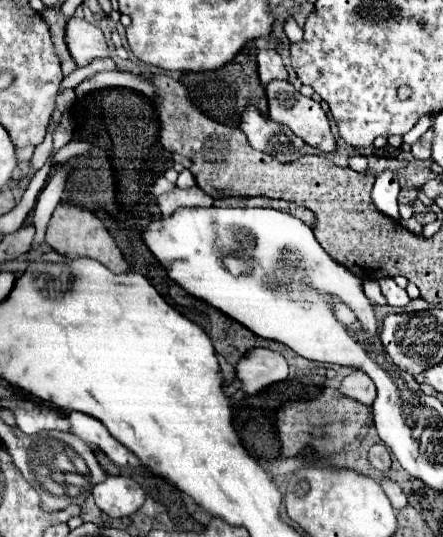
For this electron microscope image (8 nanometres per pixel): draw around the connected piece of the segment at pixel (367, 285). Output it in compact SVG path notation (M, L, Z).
M373 279L363 281L363 289L365 289L365 295L367 295L375 305L387 305L387 301L385 301L385 297L383 297L377 281L373 281Z

